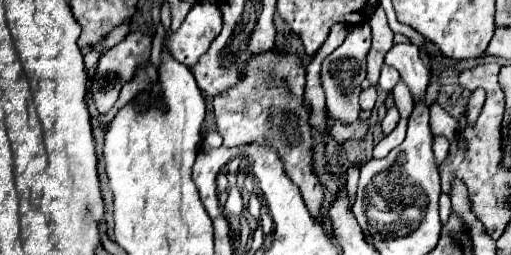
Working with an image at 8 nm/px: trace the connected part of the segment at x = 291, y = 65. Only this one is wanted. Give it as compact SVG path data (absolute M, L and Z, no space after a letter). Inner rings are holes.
M279 50L263 52L261 56L253 58L253 64L249 64L249 72L245 72L245 80L241 80L237 88L231 88L229 92L225 92L225 96L213 100L215 124L217 132L223 136L225 146L249 144L265 136L271 138L273 146L277 148L277 152L281 152L281 158L285 160L285 170L289 172L289 178L299 186L309 212L319 222L323 192L311 170L313 140L309 132L307 108L303 104L303 86L305 66L295 54L283 54ZM269 112L275 112L273 124L267 122Z

